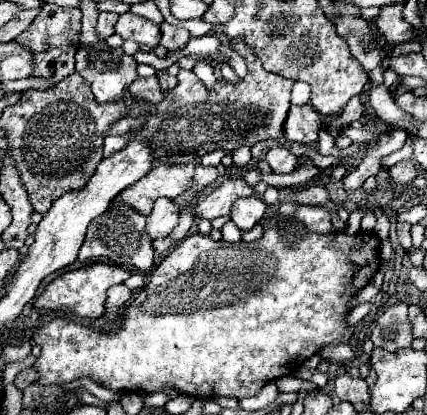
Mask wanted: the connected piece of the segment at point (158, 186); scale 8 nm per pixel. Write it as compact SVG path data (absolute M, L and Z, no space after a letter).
M172 164L172 166L156 166L134 186L122 190L116 200L126 202L140 214L150 214L156 198L178 198L186 190L190 190L190 182L194 176L194 164Z

